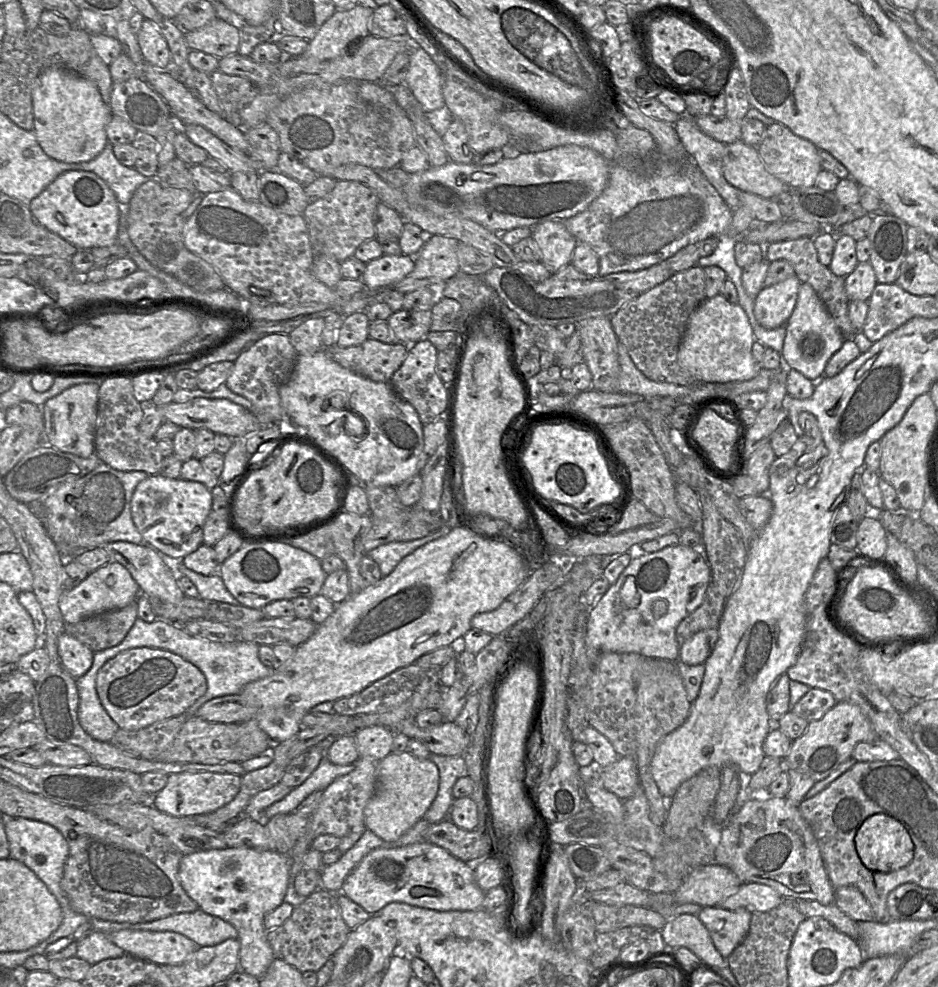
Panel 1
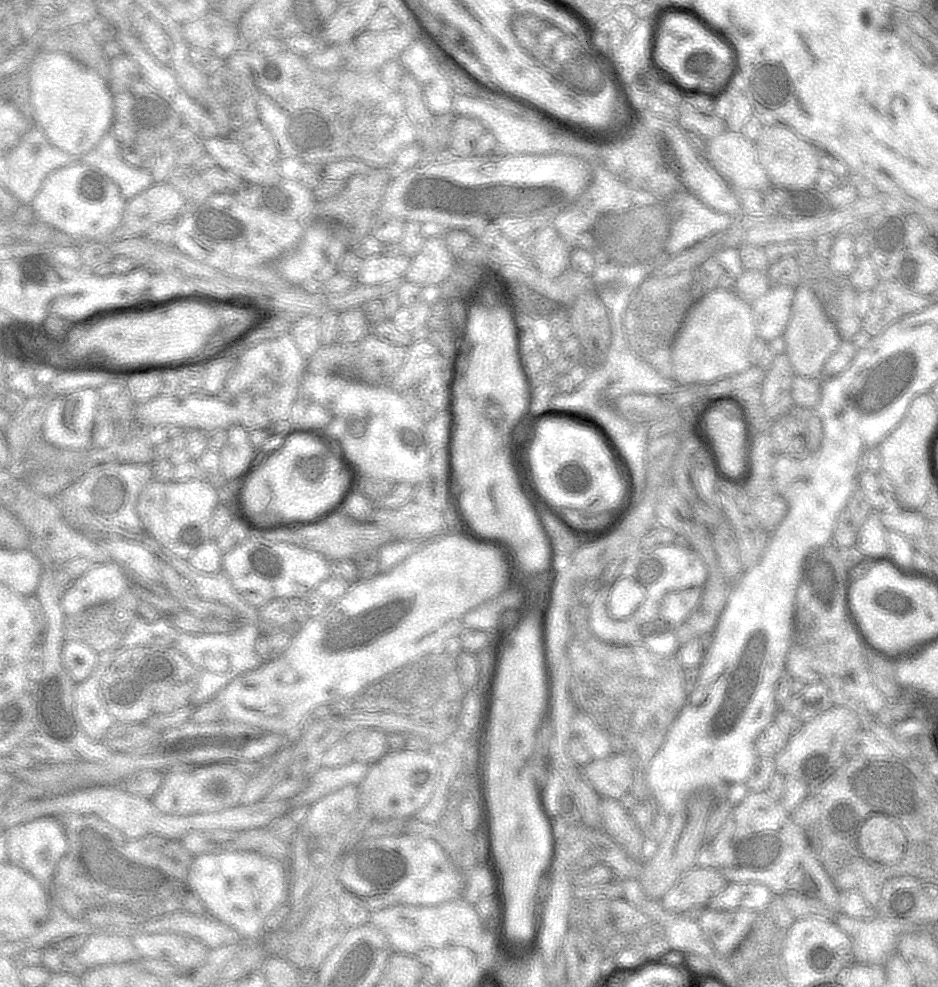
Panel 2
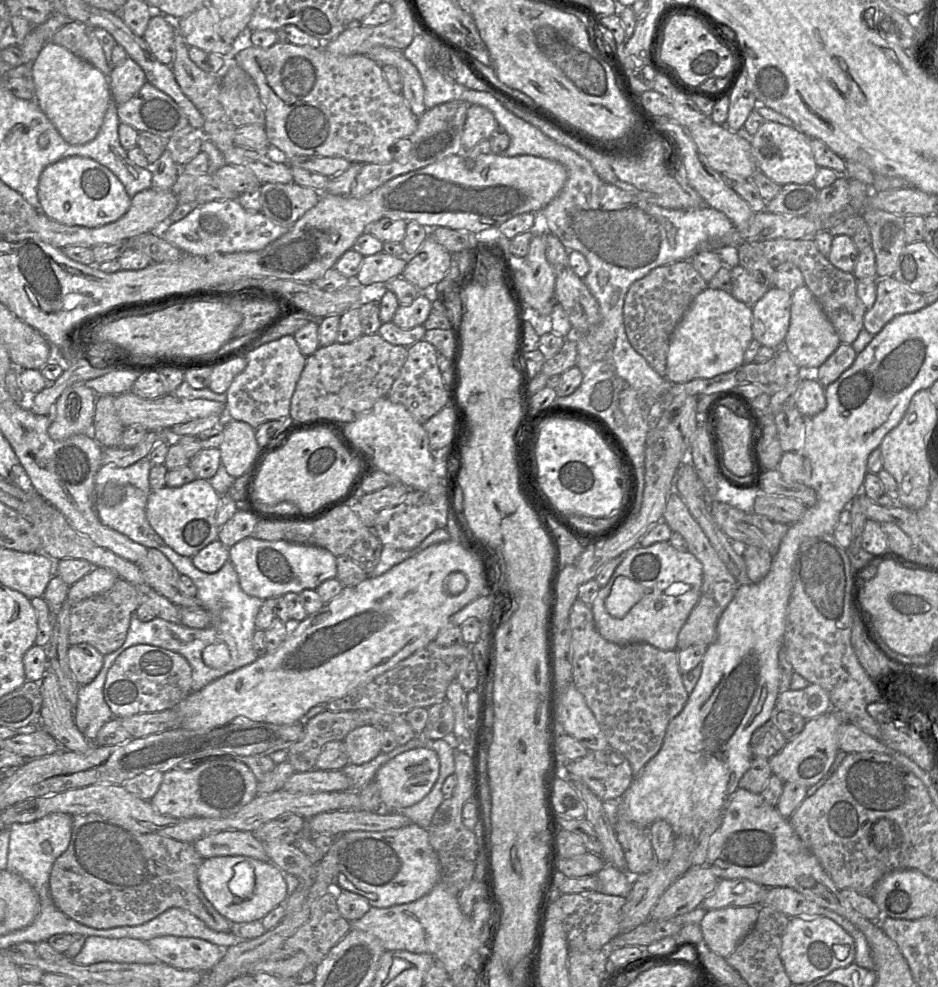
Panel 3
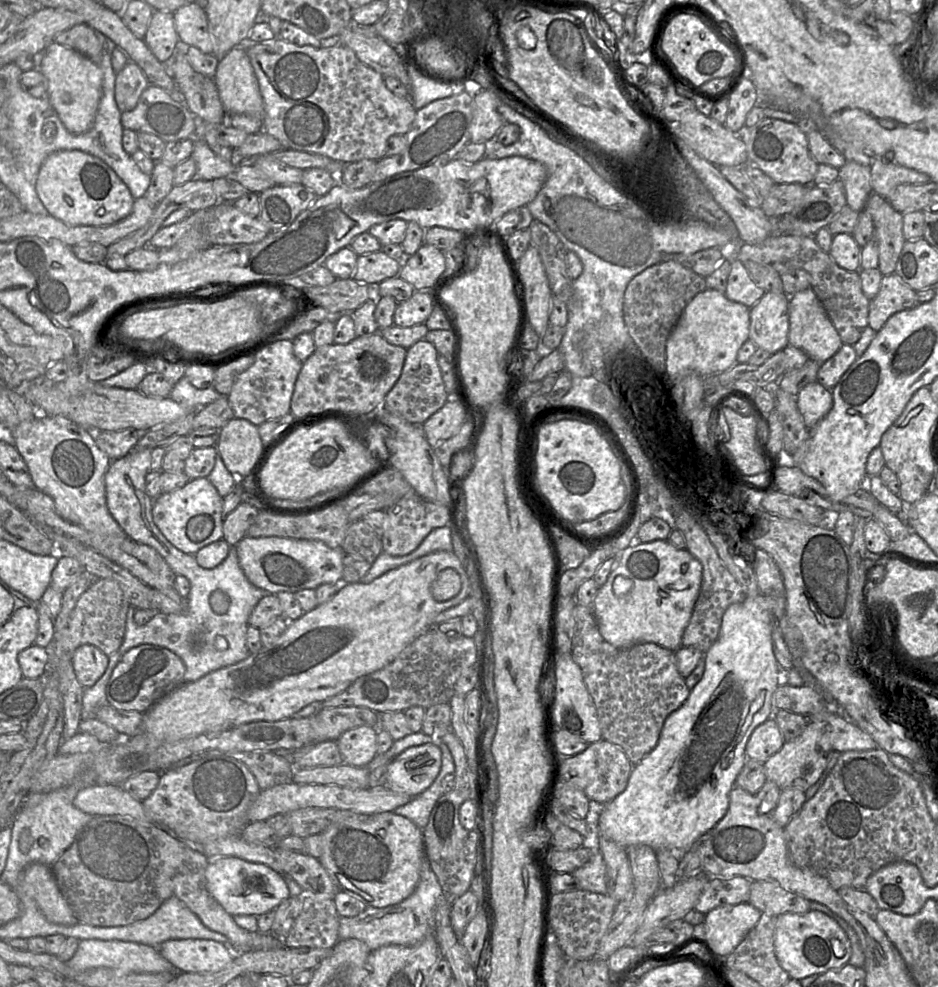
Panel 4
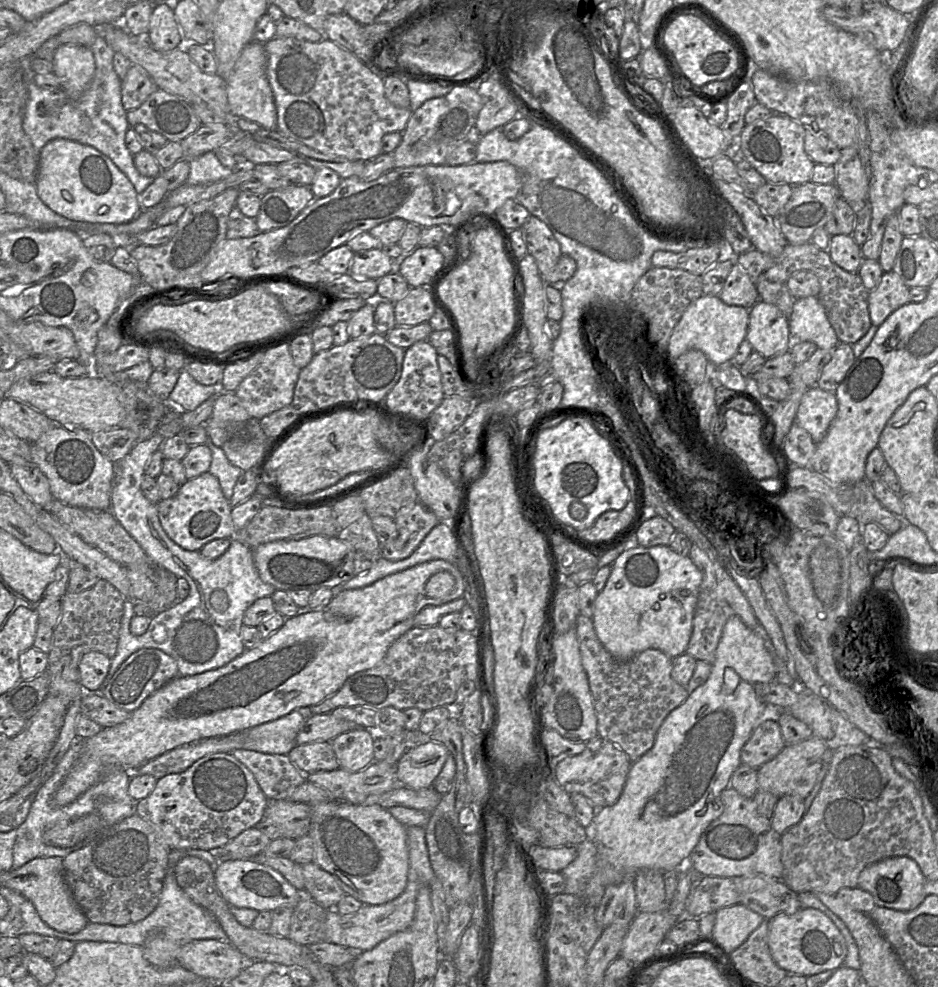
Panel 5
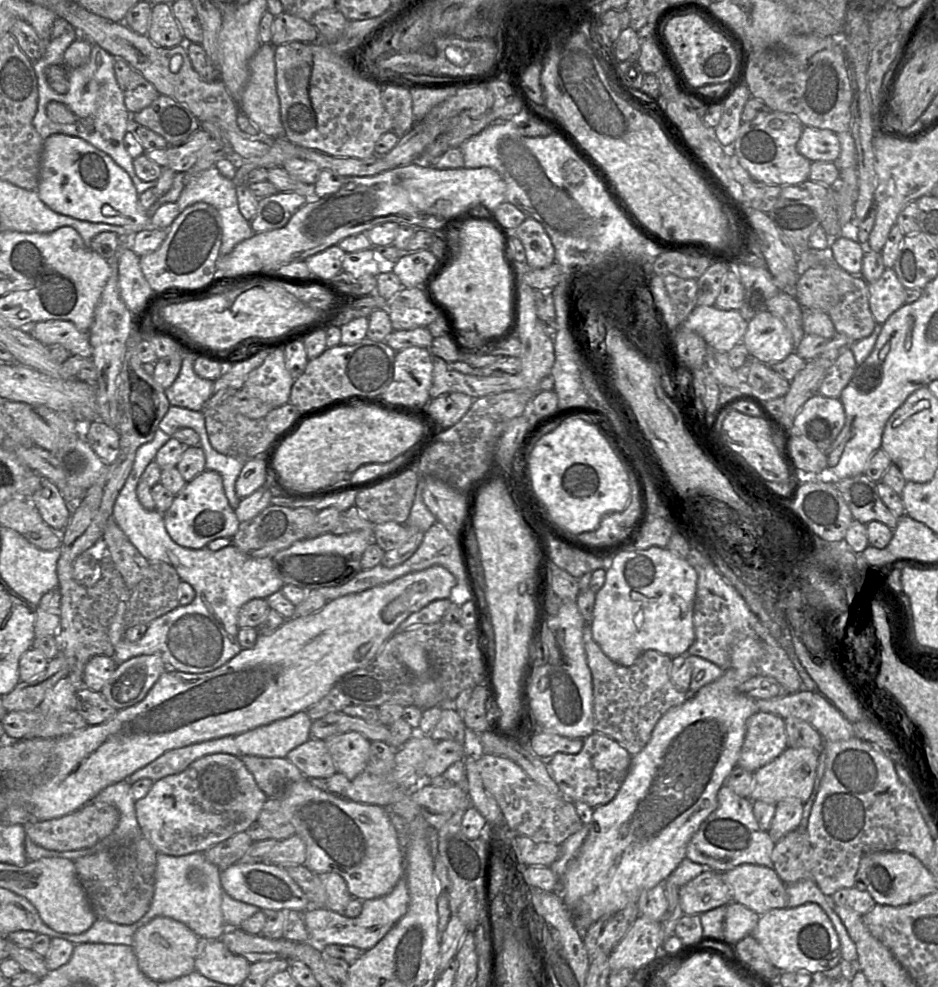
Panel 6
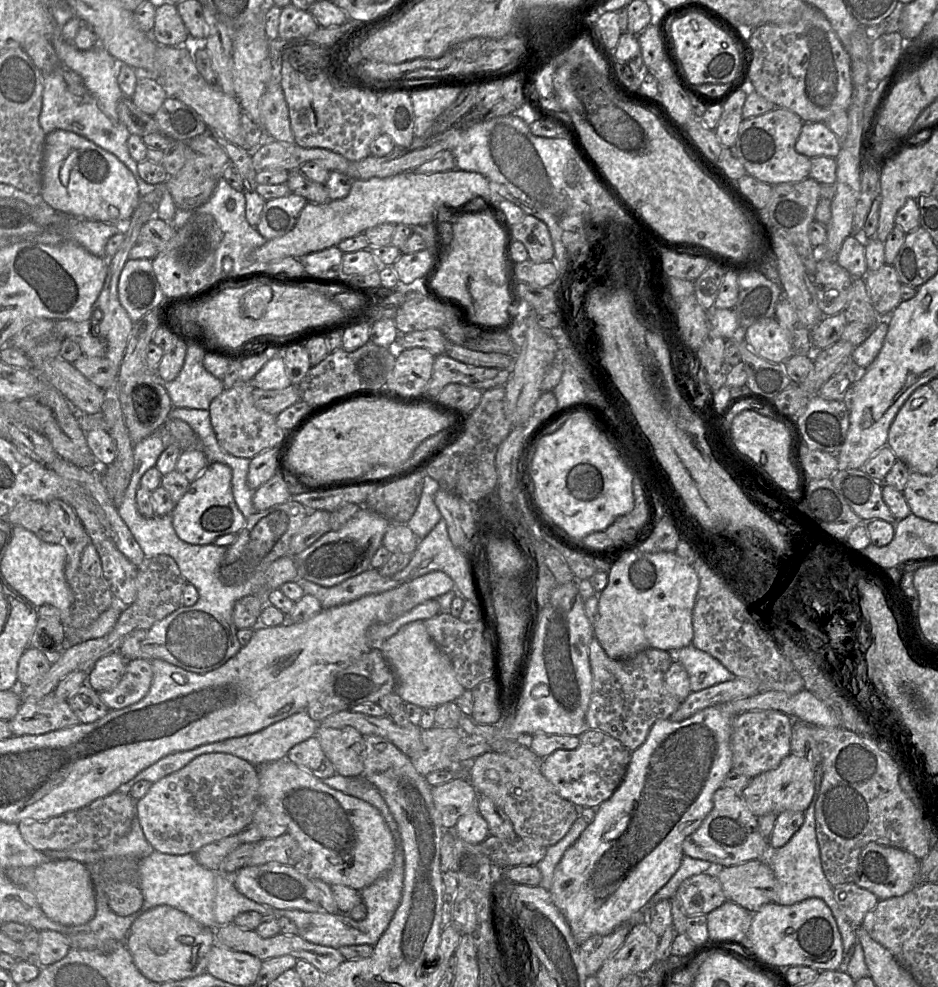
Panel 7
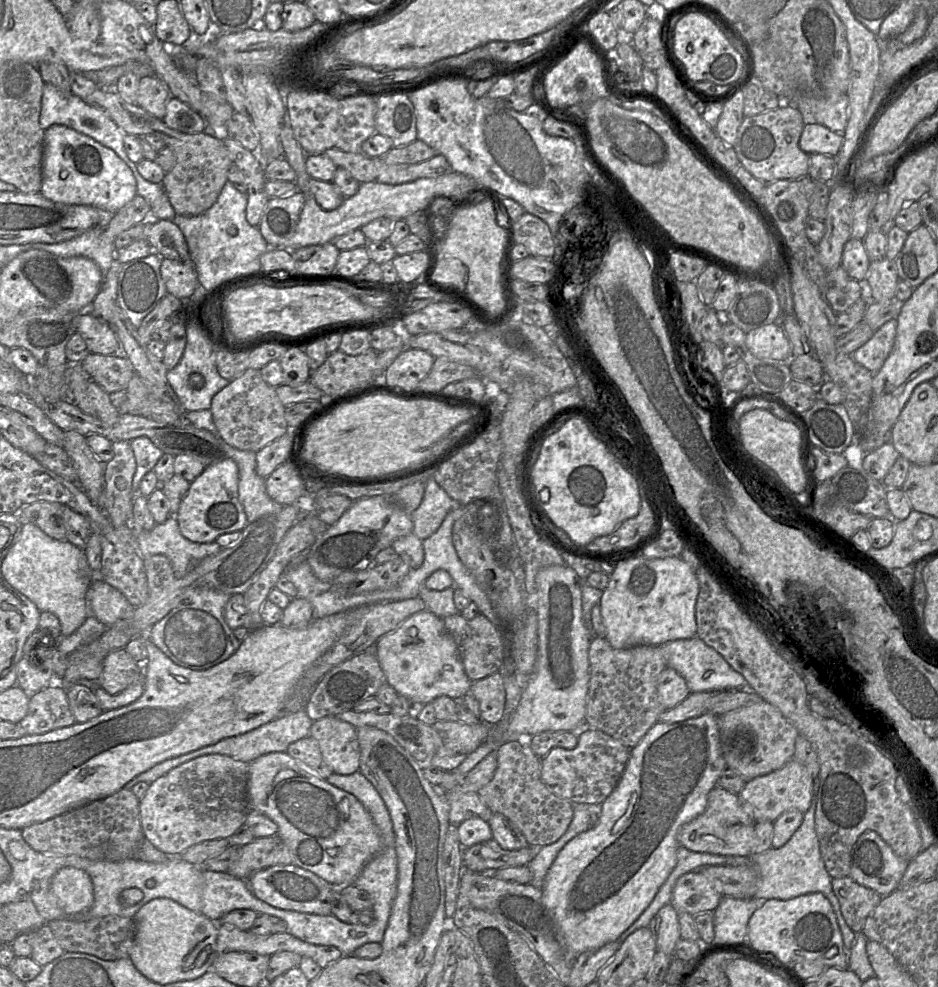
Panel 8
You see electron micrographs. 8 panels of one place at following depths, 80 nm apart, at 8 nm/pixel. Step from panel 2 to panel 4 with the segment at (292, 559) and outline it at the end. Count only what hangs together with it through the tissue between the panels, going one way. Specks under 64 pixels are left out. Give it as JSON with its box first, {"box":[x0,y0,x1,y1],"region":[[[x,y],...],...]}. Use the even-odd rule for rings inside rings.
{"box":[235,536,345,594],"region":[[[245,536],[235,548],[239,565],[246,578],[254,586],[270,594],[316,589],[322,584],[334,584],[339,587],[344,582],[342,576],[345,553],[341,548],[330,548],[319,540]]]}

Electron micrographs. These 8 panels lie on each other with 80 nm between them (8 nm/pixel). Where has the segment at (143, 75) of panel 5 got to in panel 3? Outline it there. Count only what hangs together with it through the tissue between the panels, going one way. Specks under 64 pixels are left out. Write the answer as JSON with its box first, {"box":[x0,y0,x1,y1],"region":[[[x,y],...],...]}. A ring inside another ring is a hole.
{"box":[108,57,147,105],"region":[[[129,57],[120,65],[112,67],[108,78],[111,96],[117,105],[130,100],[147,82],[142,68]]]}

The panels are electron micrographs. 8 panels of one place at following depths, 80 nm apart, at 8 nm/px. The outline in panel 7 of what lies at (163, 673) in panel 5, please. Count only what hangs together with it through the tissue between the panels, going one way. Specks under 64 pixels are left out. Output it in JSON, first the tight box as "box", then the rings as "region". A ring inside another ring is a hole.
{"box":[98,658,153,710],"region":[[[143,658],[127,660],[123,675],[111,690],[98,692],[110,710],[137,703],[148,693],[153,679],[151,661]]]}

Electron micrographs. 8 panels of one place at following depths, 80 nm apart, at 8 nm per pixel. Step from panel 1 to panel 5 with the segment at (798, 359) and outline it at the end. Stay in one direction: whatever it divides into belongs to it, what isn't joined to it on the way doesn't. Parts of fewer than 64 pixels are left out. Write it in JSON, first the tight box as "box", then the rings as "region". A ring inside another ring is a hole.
{"box":[789,296,840,349],"region":[[[816,296],[795,301],[789,317],[789,330],[793,341],[813,342],[819,349],[835,349],[840,343]]]}

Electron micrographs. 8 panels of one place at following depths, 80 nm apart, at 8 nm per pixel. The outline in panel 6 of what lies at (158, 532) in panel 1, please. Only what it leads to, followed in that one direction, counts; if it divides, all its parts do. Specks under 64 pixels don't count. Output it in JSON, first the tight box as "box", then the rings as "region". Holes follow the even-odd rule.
{"box":[163,469,240,549],"region":[[[207,469],[187,482],[175,495],[171,506],[163,513],[163,518],[165,528],[173,541],[191,549],[204,548],[217,538],[232,539],[240,525],[235,510],[225,495],[221,475]]]}

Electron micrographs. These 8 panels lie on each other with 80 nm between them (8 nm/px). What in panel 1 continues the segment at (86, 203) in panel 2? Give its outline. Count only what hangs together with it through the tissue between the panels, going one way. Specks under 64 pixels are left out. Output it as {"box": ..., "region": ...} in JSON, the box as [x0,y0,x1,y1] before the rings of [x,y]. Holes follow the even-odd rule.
{"box":[29,170,119,250],"region":[[[69,170],[61,174],[31,200],[29,209],[36,223],[78,250],[107,247],[117,242],[119,203],[108,185],[93,172]]]}

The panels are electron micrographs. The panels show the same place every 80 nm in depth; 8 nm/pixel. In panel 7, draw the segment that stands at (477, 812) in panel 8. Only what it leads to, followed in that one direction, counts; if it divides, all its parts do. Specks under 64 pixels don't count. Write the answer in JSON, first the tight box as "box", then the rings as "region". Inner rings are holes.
{"box":[431,778,478,830],"region":[[[455,778],[432,787],[431,792],[445,830],[454,830],[463,815],[478,812],[478,792],[468,779]]]}

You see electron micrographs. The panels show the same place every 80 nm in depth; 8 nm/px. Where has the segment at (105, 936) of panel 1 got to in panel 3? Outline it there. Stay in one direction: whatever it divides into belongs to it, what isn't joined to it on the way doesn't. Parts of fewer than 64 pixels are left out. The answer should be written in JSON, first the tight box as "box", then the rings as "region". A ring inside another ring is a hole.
{"box":[72,936,158,965],"region":[[[88,936],[81,951],[72,958],[80,965],[99,962],[153,964],[158,962],[145,941],[133,938]]]}

